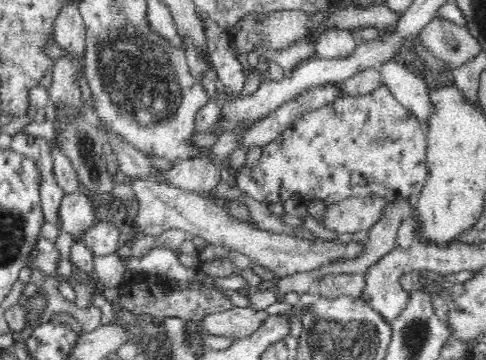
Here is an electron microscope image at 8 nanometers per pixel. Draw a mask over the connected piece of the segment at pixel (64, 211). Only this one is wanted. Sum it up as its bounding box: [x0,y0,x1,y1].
[60,190,96,235]

